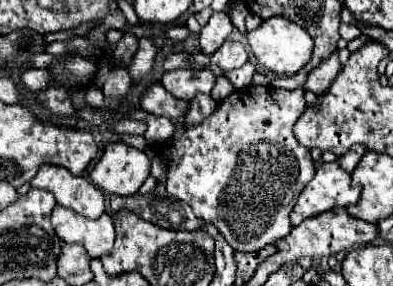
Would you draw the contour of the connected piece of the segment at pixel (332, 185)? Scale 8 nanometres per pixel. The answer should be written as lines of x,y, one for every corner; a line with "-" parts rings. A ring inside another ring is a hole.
323,163
301,191
291,211
291,223
297,227
301,221
317,217
329,209
355,205
359,201
359,193
361,187
351,183
351,175
345,173
339,163

